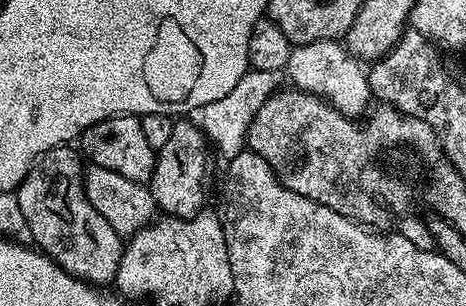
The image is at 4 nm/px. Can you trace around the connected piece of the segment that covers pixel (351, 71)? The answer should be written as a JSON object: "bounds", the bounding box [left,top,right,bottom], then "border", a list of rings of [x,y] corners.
{"bounds":[286,39,370,119],"border":[[[318,39],[316,42],[295,45],[291,49],[286,74],[295,87],[329,101],[350,119],[357,119],[364,114],[362,112],[370,100],[370,84],[361,67],[363,65],[358,58],[351,55],[343,43]]]}

